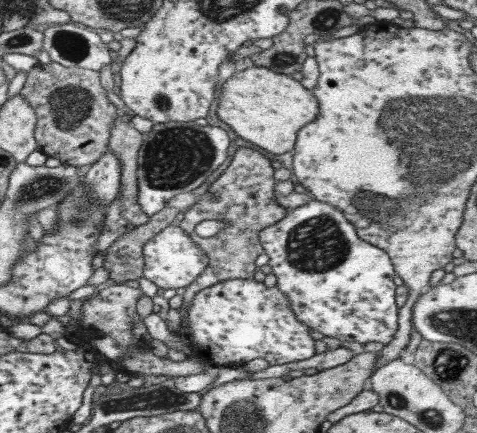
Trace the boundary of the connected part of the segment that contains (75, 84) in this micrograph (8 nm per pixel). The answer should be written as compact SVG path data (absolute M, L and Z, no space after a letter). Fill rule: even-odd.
M55 62L37 64L28 72L28 79L20 96L28 99L29 105L34 108L37 116L34 137L38 149L49 157L56 157L65 165L74 167L85 164L91 166L108 150L110 129L114 126L118 110L108 100L107 92L101 86L99 72L79 67L67 68Z

